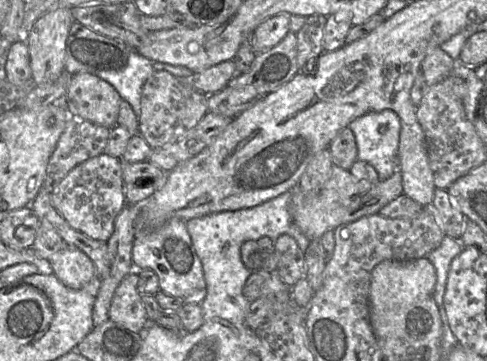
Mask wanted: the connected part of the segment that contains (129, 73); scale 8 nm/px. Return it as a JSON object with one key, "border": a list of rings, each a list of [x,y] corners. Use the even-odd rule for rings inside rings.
{"border":[[[132,50],[124,68],[99,71],[96,76],[111,84],[139,118],[142,88],[153,72],[153,62]]]}

